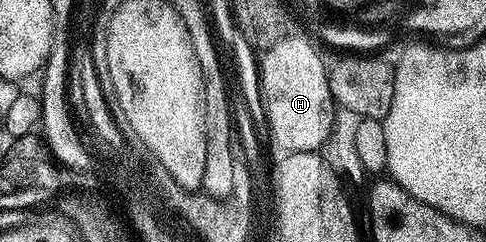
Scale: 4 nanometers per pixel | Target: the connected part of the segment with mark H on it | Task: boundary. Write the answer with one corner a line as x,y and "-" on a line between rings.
278,38
276,44
267,48
263,52
265,55
261,54
258,59
260,93
267,115
266,127
272,130
272,139
281,147
281,152
319,152
334,134
332,122
336,119
338,108
332,101
326,63
320,60
319,53
306,40
294,38

